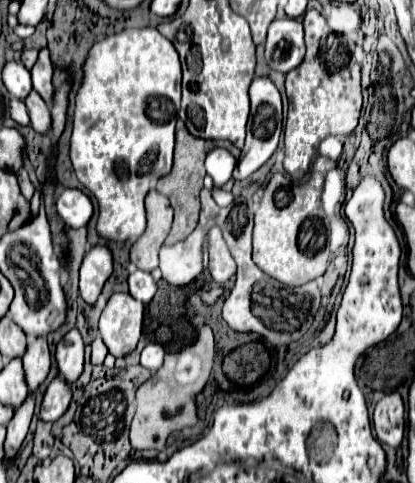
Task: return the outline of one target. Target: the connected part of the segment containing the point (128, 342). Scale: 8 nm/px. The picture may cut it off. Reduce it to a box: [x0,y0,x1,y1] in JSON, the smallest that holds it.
[100,294,144,358]

